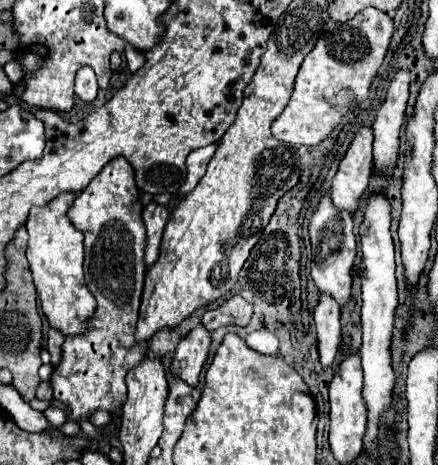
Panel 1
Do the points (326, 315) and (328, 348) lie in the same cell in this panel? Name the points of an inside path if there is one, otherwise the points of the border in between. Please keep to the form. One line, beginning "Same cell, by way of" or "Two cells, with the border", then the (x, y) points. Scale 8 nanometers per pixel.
Same cell, by way of (332, 332)

